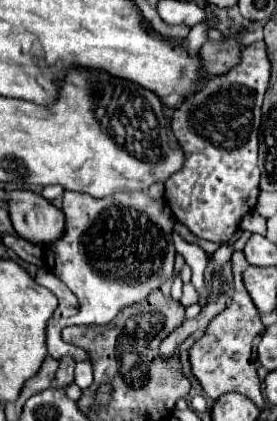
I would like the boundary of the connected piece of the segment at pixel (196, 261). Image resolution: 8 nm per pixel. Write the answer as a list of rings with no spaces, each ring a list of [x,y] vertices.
[[[176,232],[171,234],[171,236],[176,252],[180,252],[180,254],[184,256],[186,264],[192,268],[192,284],[198,288],[200,298],[206,300],[208,292],[206,292],[206,288],[204,288],[204,270],[206,270],[206,266],[208,266],[210,254],[208,254],[202,246],[198,246],[198,244],[188,244],[188,242],[184,242]]]

